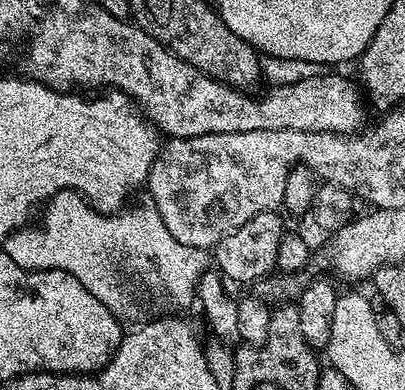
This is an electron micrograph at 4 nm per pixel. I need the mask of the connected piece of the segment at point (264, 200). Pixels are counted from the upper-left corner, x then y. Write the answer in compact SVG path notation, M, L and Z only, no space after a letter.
M282 128L280 130L250 130L242 132L231 132L230 134L212 134L212 135L198 135L189 137L171 137L167 139L163 146L159 149L155 161L148 172L146 181L146 189L150 192L150 202L154 208L159 212L159 216L163 220L170 234L178 239L183 245L190 246L191 248L202 248L205 250L215 247L219 243L221 237L231 232L238 225L244 225L256 213L275 211L283 205L283 200L286 190L286 180L292 168L299 165L308 167L313 170L314 174L321 180L326 180L328 183L338 186L341 191L350 192L350 162L352 156L348 156L348 143L350 137L341 133L332 133L324 131L300 131L290 130L289 128Z

